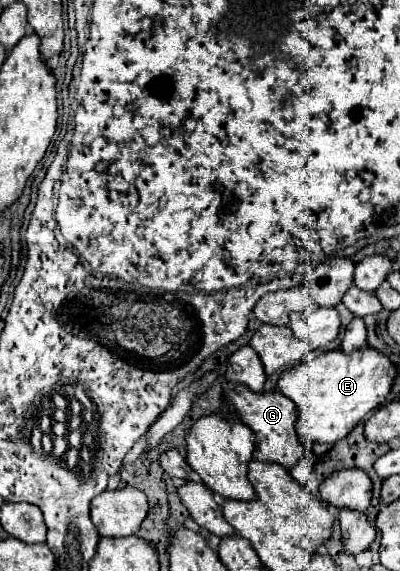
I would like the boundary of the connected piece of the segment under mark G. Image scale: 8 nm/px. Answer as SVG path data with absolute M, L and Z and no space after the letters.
M236 385L226 399L234 405L236 415L254 431L256 435L256 449L254 449L254 459L258 461L272 461L288 471L296 467L308 453L308 447L302 447L302 441L298 439L296 433L296 405L282 393L254 393L246 385Z

